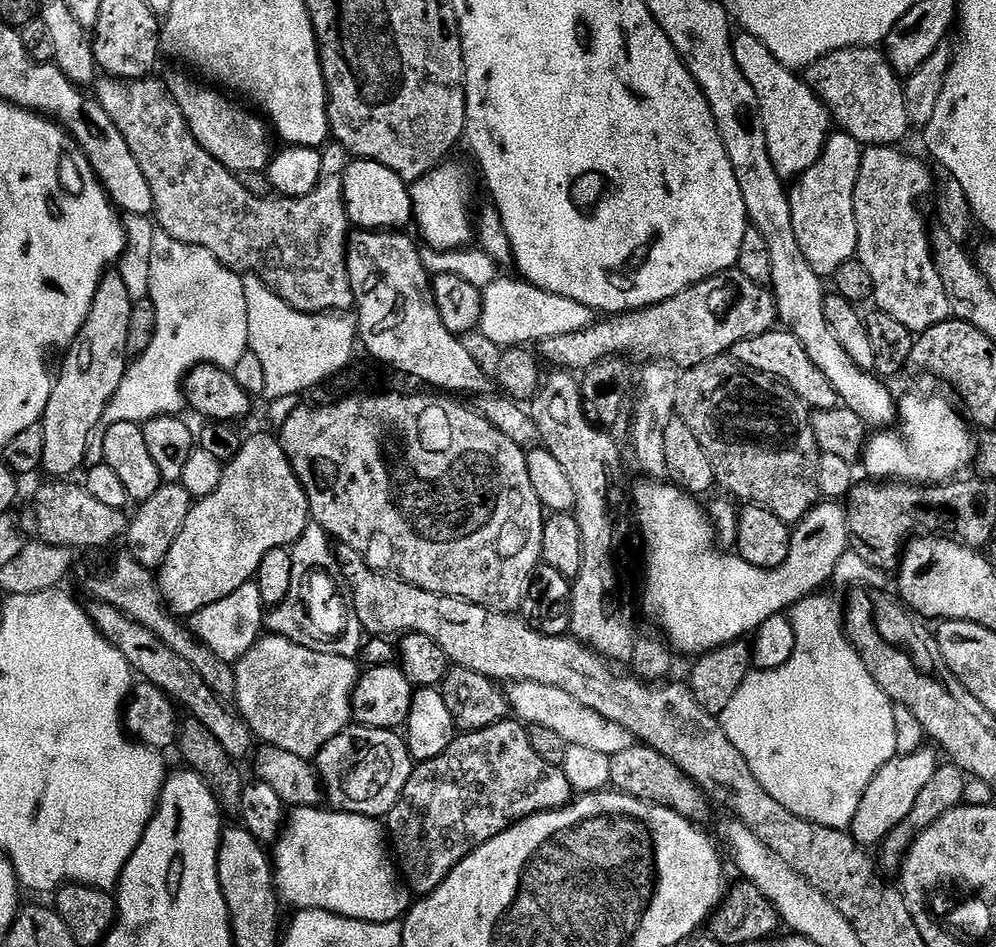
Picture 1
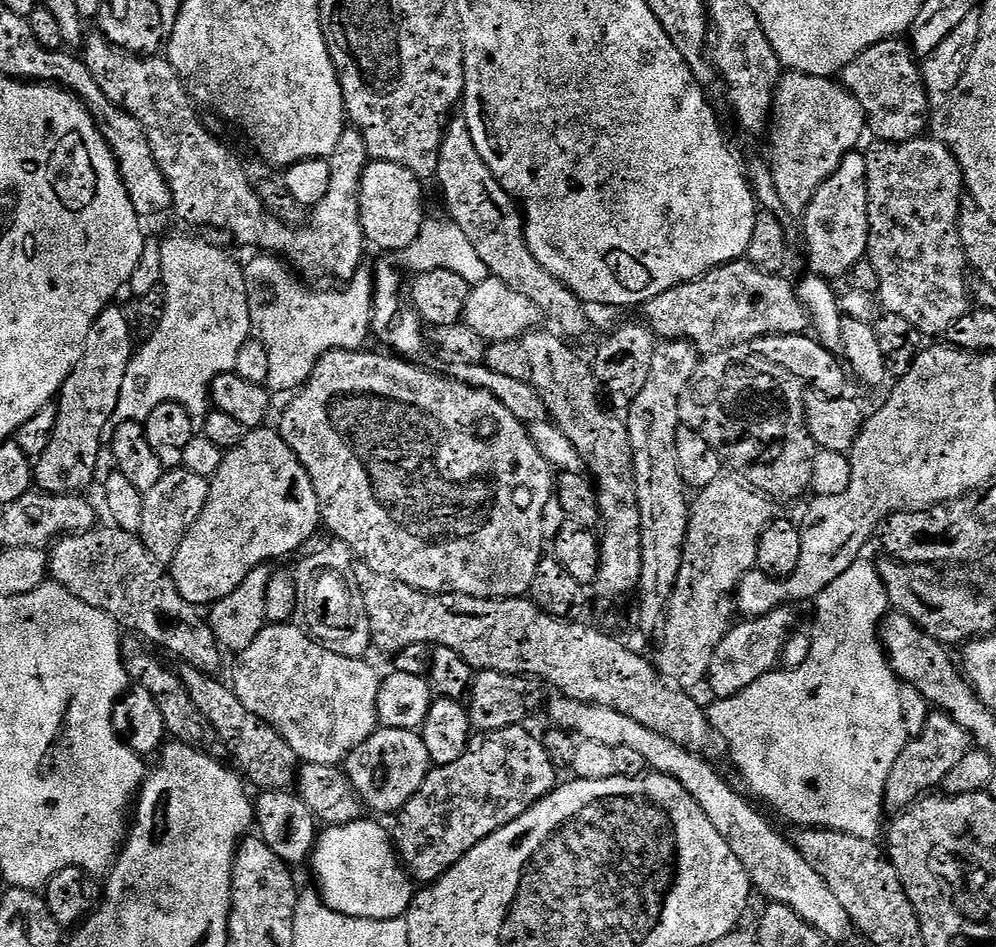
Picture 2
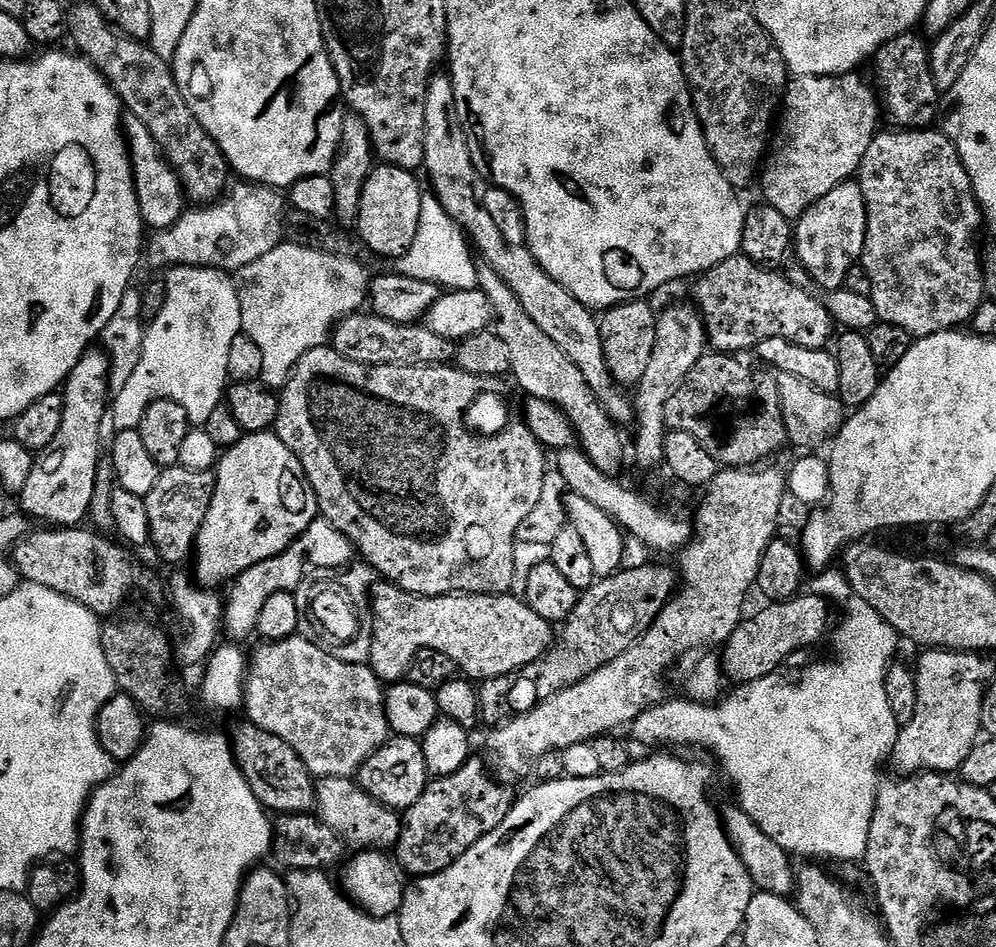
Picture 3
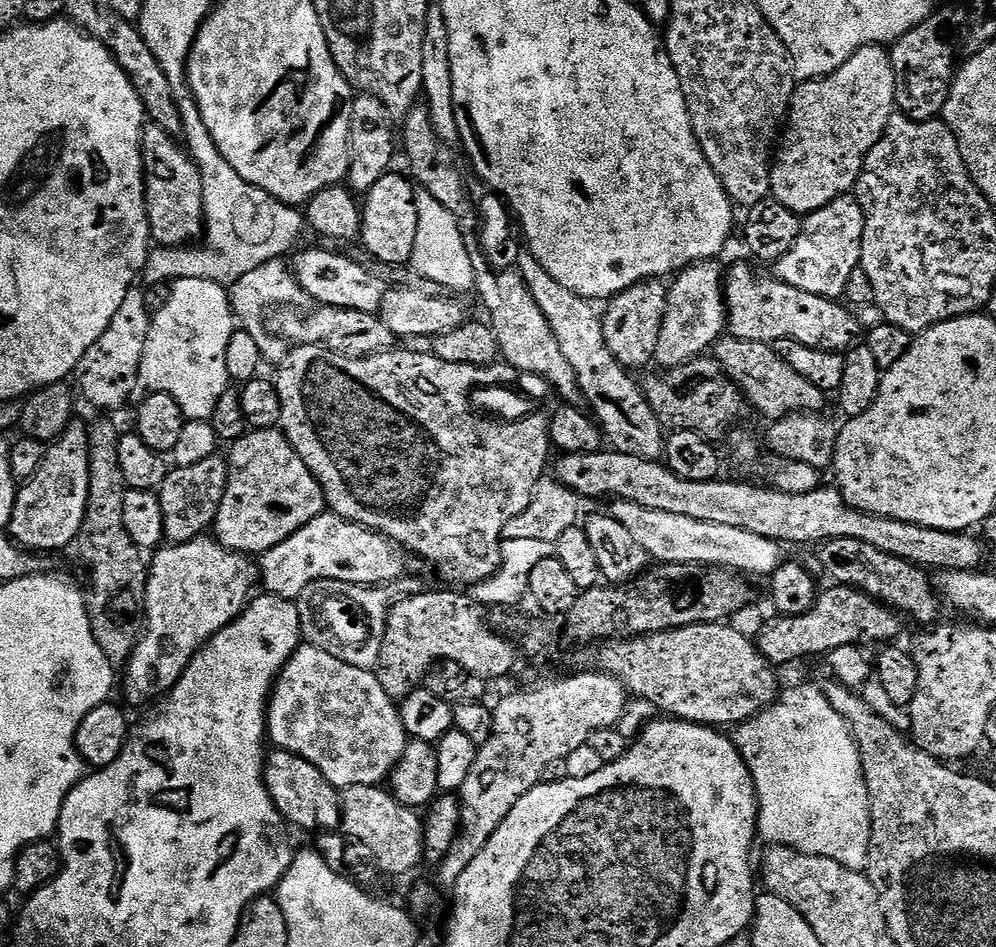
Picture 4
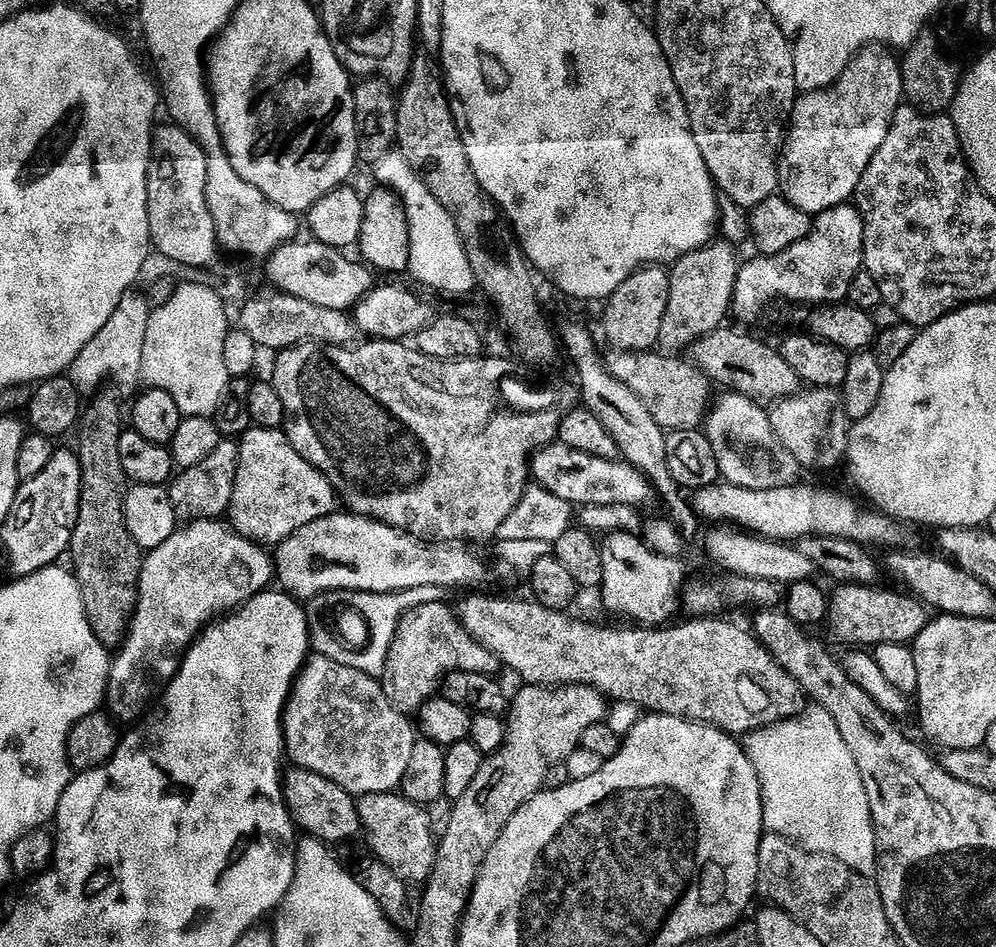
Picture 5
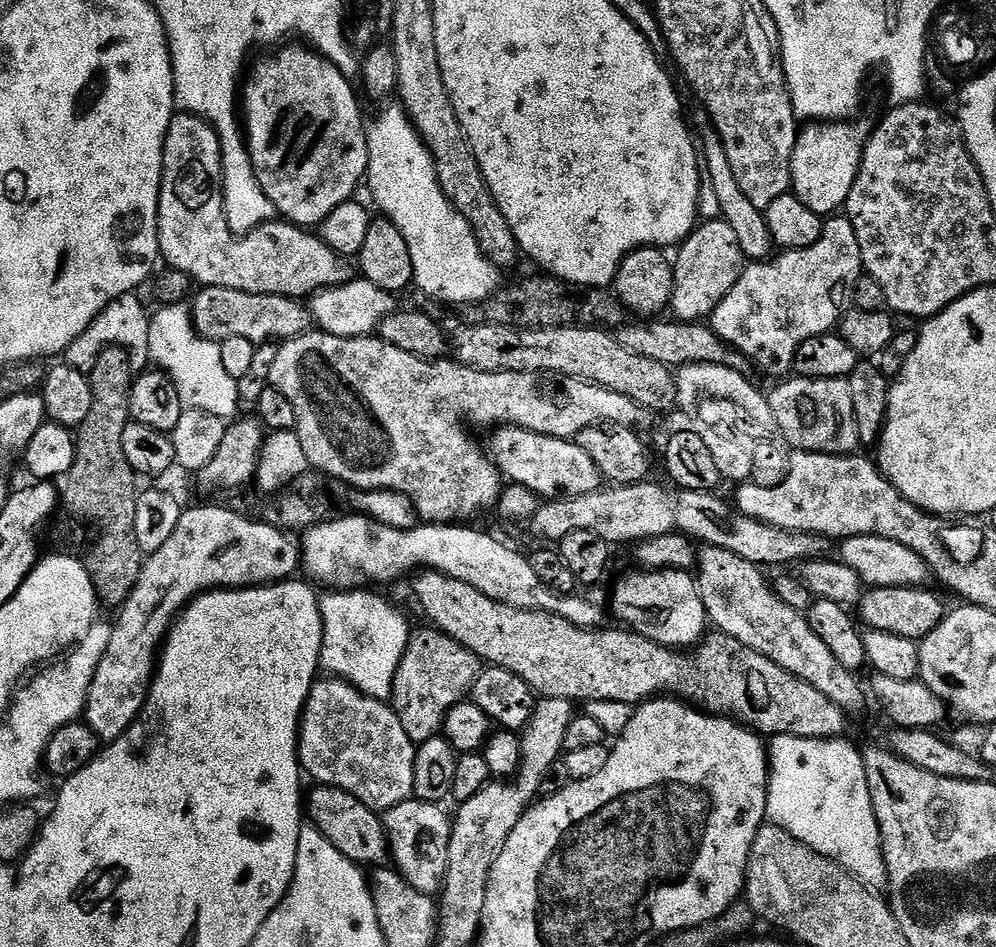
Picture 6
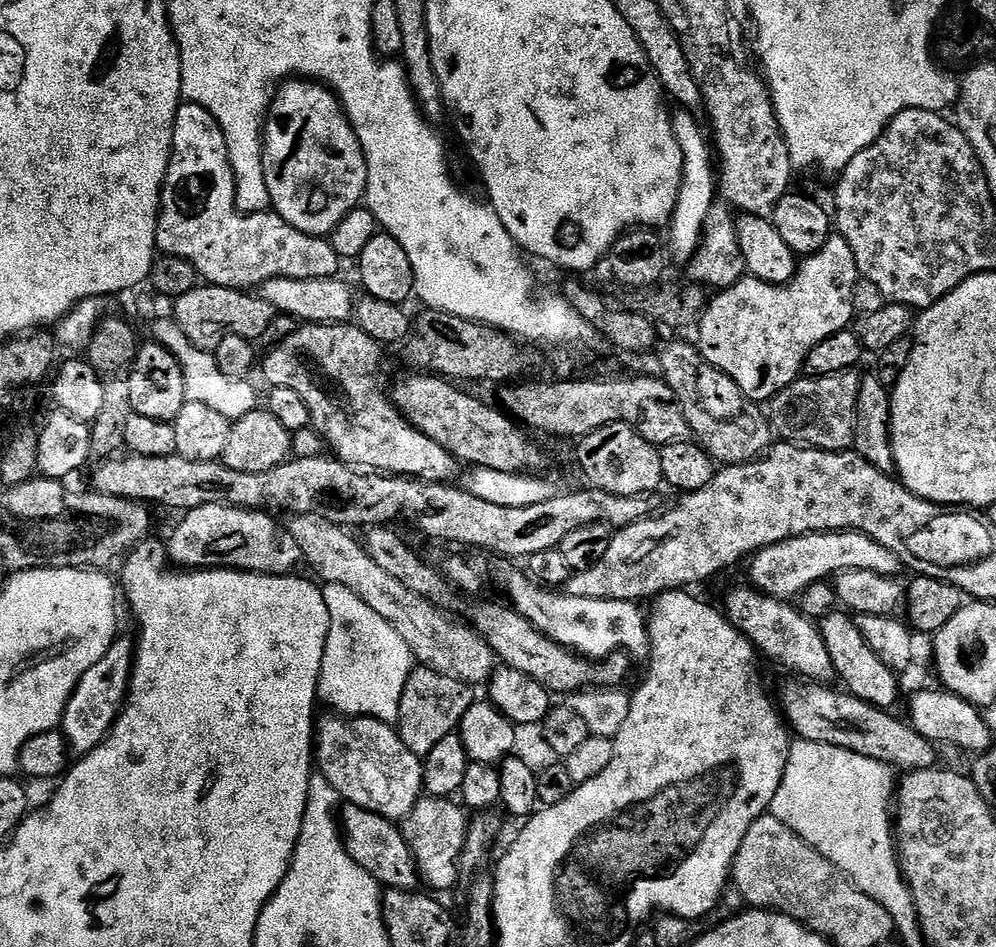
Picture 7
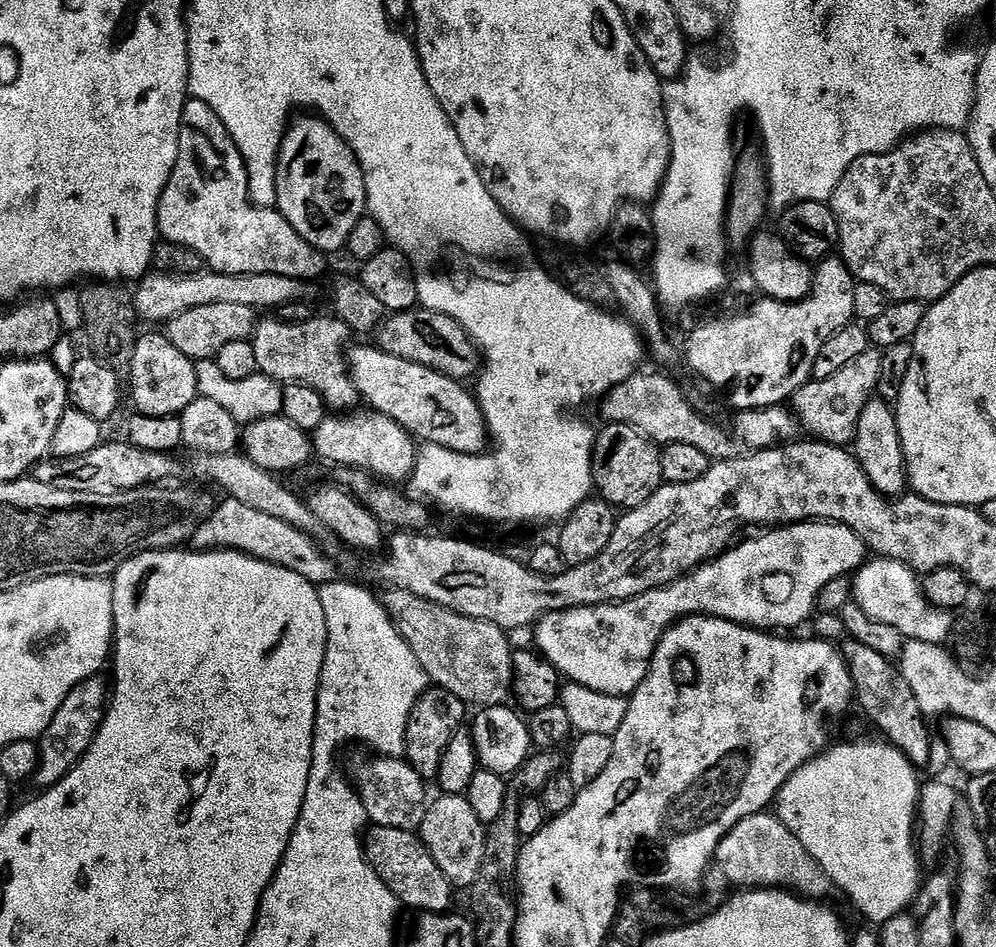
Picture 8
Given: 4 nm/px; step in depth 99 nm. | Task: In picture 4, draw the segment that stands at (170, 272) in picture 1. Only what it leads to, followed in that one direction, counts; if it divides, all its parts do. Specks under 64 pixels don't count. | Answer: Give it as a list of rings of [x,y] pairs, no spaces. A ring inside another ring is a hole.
[[[182,278],[172,284],[170,302],[162,306],[151,317],[149,336],[146,338],[145,353],[142,354],[141,368],[138,370],[137,385],[133,397],[143,398],[154,394],[170,394],[178,406],[182,406],[185,421],[209,421],[214,408],[224,391],[230,388],[226,368],[226,348],[232,333],[238,328],[238,321],[232,310],[230,292],[225,285],[210,282],[206,278]]]

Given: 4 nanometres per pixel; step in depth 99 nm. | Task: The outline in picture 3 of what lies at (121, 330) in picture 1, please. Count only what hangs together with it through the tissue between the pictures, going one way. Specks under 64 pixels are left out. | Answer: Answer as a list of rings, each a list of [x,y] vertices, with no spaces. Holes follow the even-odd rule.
[[[93,346],[85,352],[62,385],[66,406],[62,427],[54,442],[36,456],[34,470],[30,470],[30,479],[26,481],[26,490],[18,493],[19,507],[33,517],[41,516],[48,523],[45,525],[80,526],[89,519],[96,471],[102,462],[100,427],[106,424],[110,412],[110,374],[108,353],[103,347]]]

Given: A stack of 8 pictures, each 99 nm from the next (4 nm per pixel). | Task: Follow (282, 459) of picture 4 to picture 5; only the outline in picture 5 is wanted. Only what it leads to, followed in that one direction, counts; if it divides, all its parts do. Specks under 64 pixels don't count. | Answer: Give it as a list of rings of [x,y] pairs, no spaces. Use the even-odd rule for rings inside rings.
[[[253,426],[239,437],[238,445],[240,457],[230,523],[247,540],[261,546],[278,546],[302,526],[310,526],[310,522],[318,522],[318,518],[326,518],[337,511],[335,486],[290,446],[283,430]]]

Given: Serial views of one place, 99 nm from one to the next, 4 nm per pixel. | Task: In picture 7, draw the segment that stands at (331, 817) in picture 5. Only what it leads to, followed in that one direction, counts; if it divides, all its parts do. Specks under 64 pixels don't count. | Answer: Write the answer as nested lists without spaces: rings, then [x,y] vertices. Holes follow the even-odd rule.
[[[345,803],[338,812],[338,823],[342,829],[344,849],[373,876],[385,889],[393,888],[402,892],[414,892],[421,887],[420,871],[416,868],[414,856],[410,854],[410,846],[406,846],[403,831],[393,821],[382,818],[382,814],[374,814],[370,810],[362,810],[362,806]]]

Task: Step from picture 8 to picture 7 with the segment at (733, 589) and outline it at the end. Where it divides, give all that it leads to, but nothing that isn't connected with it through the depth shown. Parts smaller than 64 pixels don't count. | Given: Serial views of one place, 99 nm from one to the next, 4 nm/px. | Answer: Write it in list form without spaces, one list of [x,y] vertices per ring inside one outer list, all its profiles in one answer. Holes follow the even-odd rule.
[[[811,532],[805,536],[791,536],[790,539],[772,544],[769,548],[760,549],[751,557],[750,563],[752,563],[751,587],[757,592],[764,593],[765,596],[773,596],[775,600],[785,602],[795,601],[809,586],[820,580],[835,577],[837,572],[870,570],[874,574],[896,578],[902,571],[900,559],[898,554],[894,554],[894,550],[886,550],[886,546],[878,546],[878,542],[874,542],[869,536],[863,536],[861,532]],[[500,558],[490,568],[490,576],[508,595],[507,603],[515,608],[546,638],[558,642],[577,656],[586,656],[597,662],[615,652],[627,654],[633,661],[647,661],[652,643],[648,637],[649,617],[639,603],[630,600],[599,600],[598,598],[574,598],[560,590],[545,588],[531,579],[523,567],[515,568],[513,561]]]

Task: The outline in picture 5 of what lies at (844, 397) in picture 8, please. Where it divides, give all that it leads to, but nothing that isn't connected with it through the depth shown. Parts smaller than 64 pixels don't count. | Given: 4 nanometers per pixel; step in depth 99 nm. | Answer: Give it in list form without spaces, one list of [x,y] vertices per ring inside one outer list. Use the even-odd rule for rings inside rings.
[[[805,387],[771,405],[770,419],[774,434],[794,454],[801,469],[836,468],[845,463],[853,421],[848,419],[843,395],[837,389]]]

